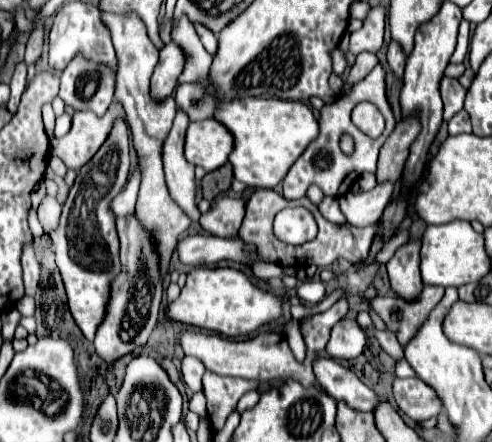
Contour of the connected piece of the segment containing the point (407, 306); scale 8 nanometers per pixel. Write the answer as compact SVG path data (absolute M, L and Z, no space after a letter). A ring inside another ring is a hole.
M424 285L420 297L412 301L406 301L402 297L374 297L370 305L386 321L388 329L398 337L398 341L406 345L414 337L426 315L434 309L434 305L440 303L442 295L442 287Z

